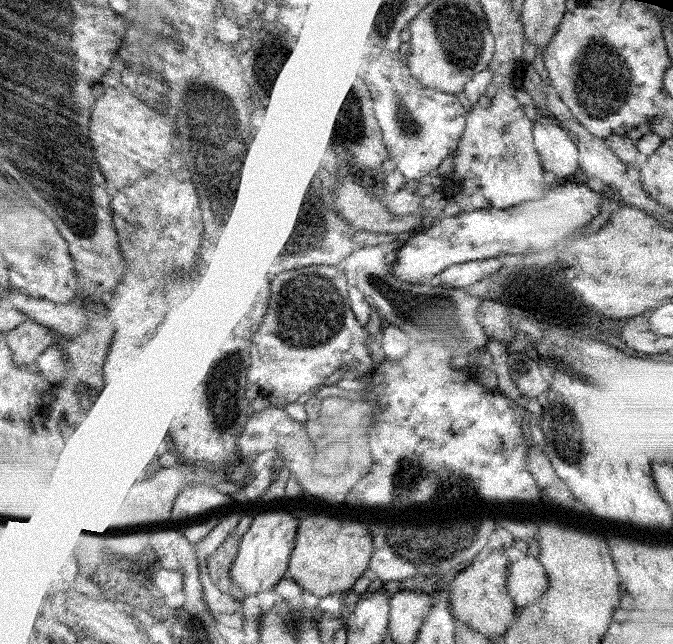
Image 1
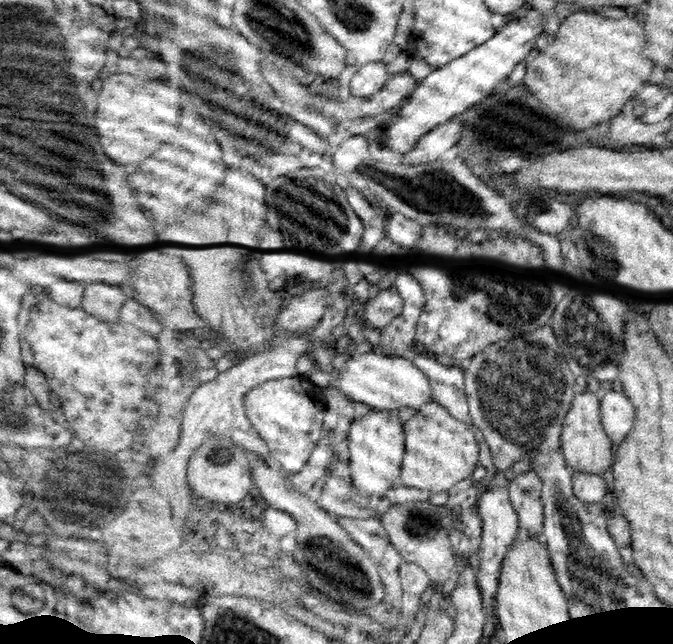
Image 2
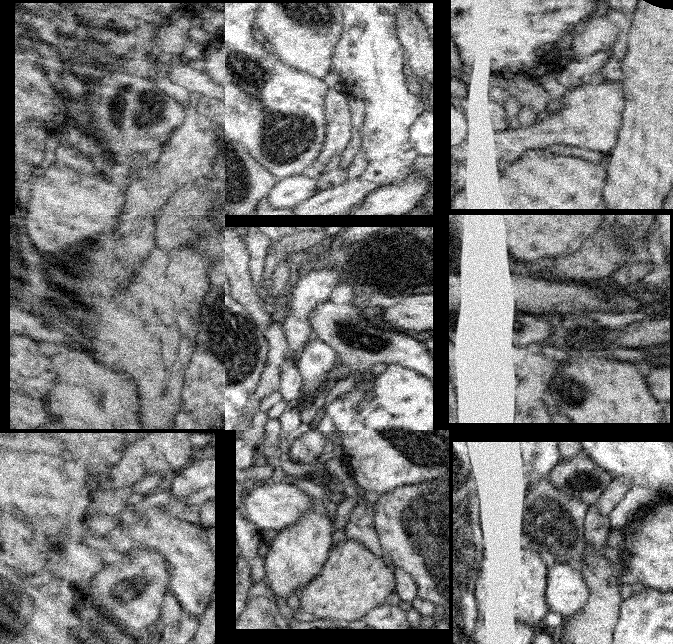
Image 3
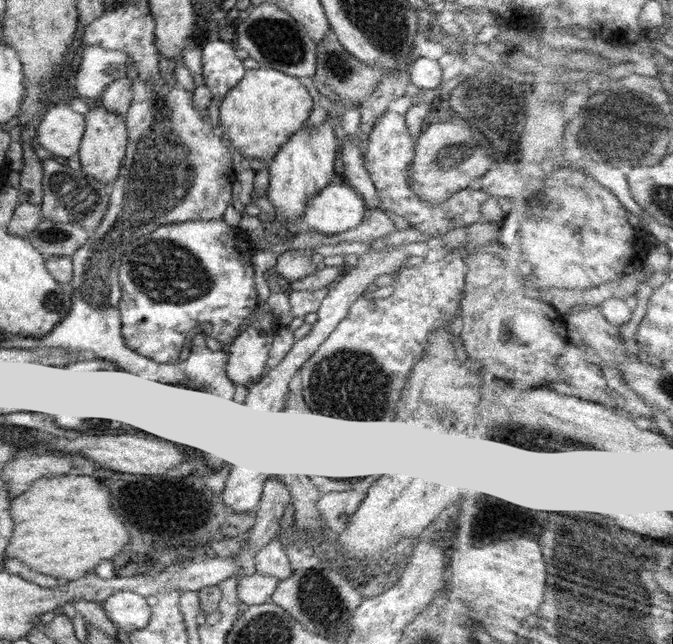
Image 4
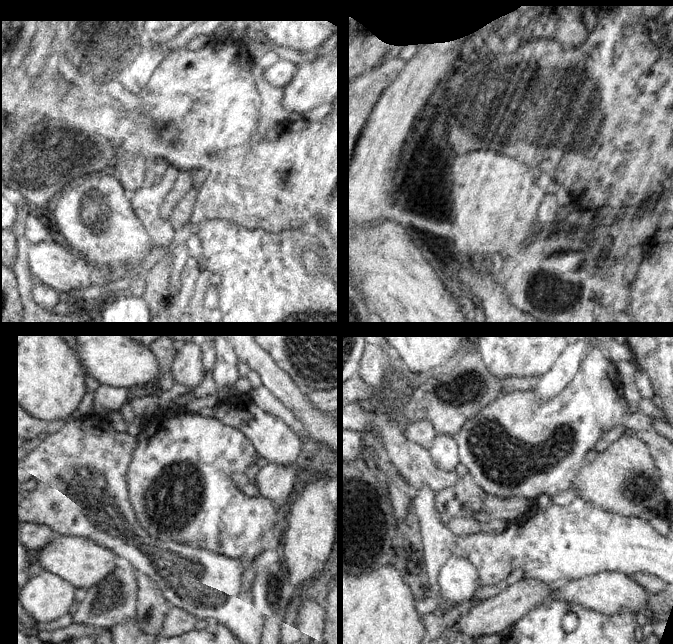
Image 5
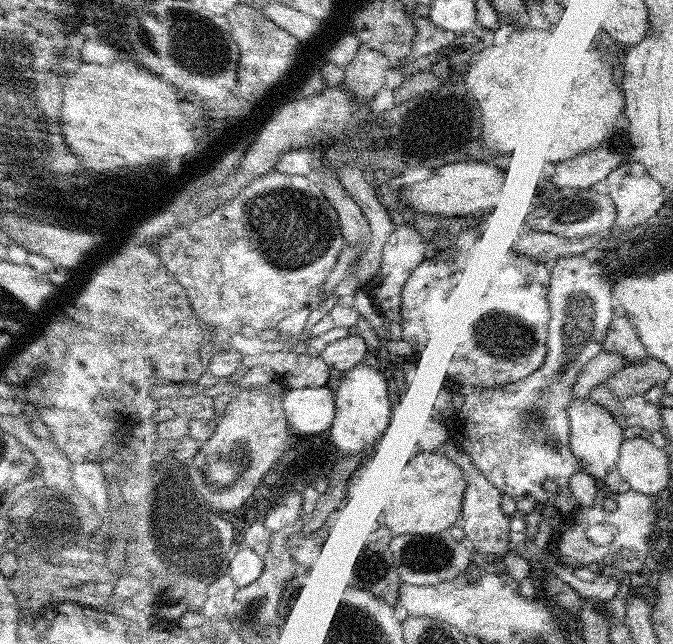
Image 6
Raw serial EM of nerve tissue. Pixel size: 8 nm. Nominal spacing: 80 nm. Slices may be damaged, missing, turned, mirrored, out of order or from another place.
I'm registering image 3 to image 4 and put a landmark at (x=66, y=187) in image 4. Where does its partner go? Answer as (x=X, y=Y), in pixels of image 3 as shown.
(x=564, y=534)

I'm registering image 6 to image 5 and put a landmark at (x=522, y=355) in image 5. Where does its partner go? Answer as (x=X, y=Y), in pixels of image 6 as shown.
(x=269, y=58)

